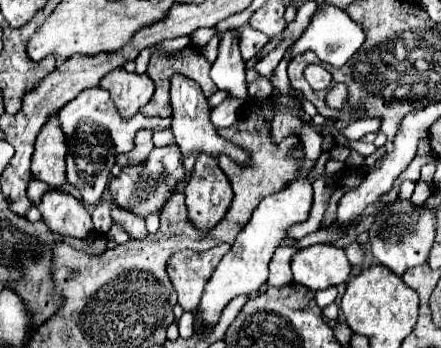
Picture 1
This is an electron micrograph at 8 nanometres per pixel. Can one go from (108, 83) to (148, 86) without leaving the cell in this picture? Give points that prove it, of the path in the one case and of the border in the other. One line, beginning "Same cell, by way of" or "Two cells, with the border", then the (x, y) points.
Same cell, by way of (133, 79)

